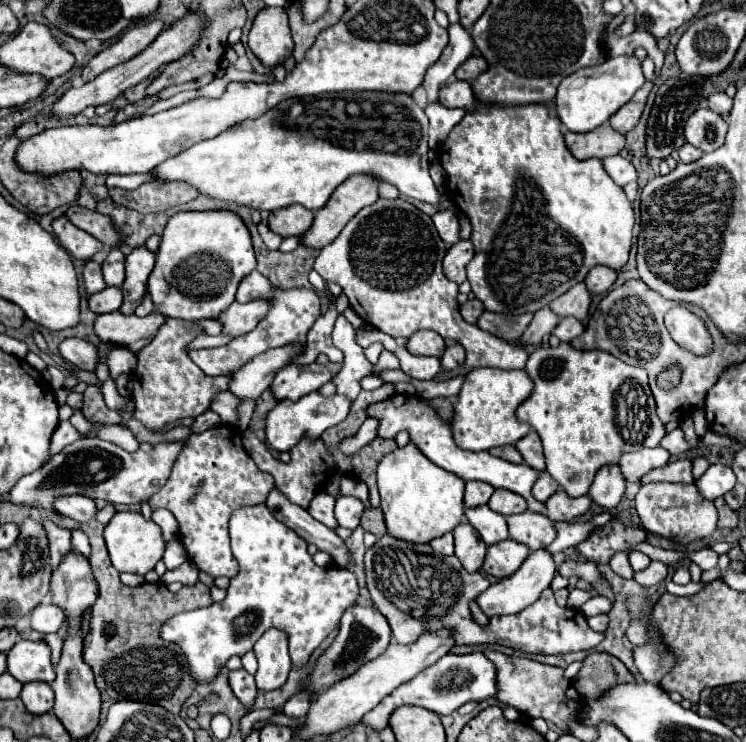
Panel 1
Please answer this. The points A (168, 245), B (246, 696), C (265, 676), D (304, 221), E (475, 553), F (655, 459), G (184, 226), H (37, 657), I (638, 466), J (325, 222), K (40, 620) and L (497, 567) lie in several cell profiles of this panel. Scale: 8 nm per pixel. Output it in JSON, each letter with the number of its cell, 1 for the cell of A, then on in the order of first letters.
{"A":1,"B":2,"C":3,"D":4,"E":5,"F":6,"G":1,"H":7,"I":6,"J":8,"K":9,"L":10}

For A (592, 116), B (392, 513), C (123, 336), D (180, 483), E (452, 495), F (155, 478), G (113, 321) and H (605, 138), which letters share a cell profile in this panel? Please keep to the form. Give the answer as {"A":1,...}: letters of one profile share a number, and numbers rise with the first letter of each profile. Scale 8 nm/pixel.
{"A":1,"B":2,"C":3,"D":4,"E":2,"F":5,"G":3,"H":6}

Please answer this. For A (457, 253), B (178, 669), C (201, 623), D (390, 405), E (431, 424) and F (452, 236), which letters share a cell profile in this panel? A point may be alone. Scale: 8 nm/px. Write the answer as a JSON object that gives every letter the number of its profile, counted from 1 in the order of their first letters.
{"A":1,"B":2,"C":3,"D":4,"E":4,"F":5}

